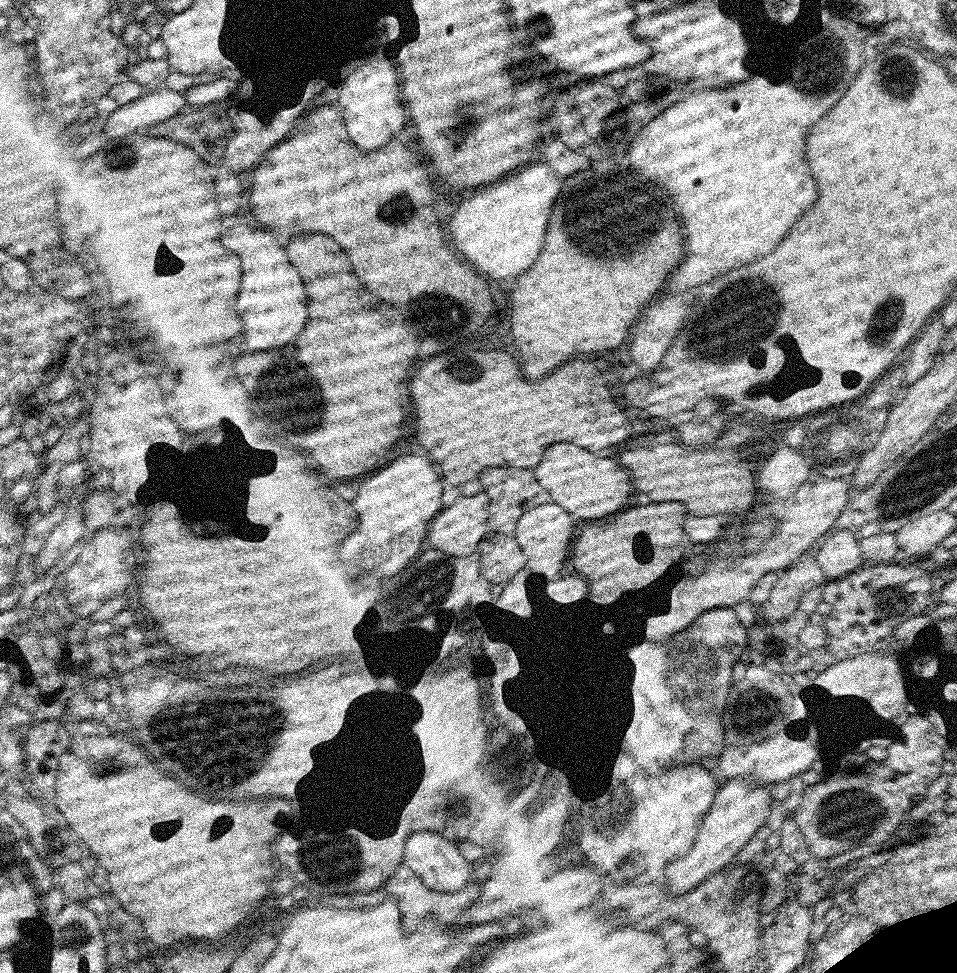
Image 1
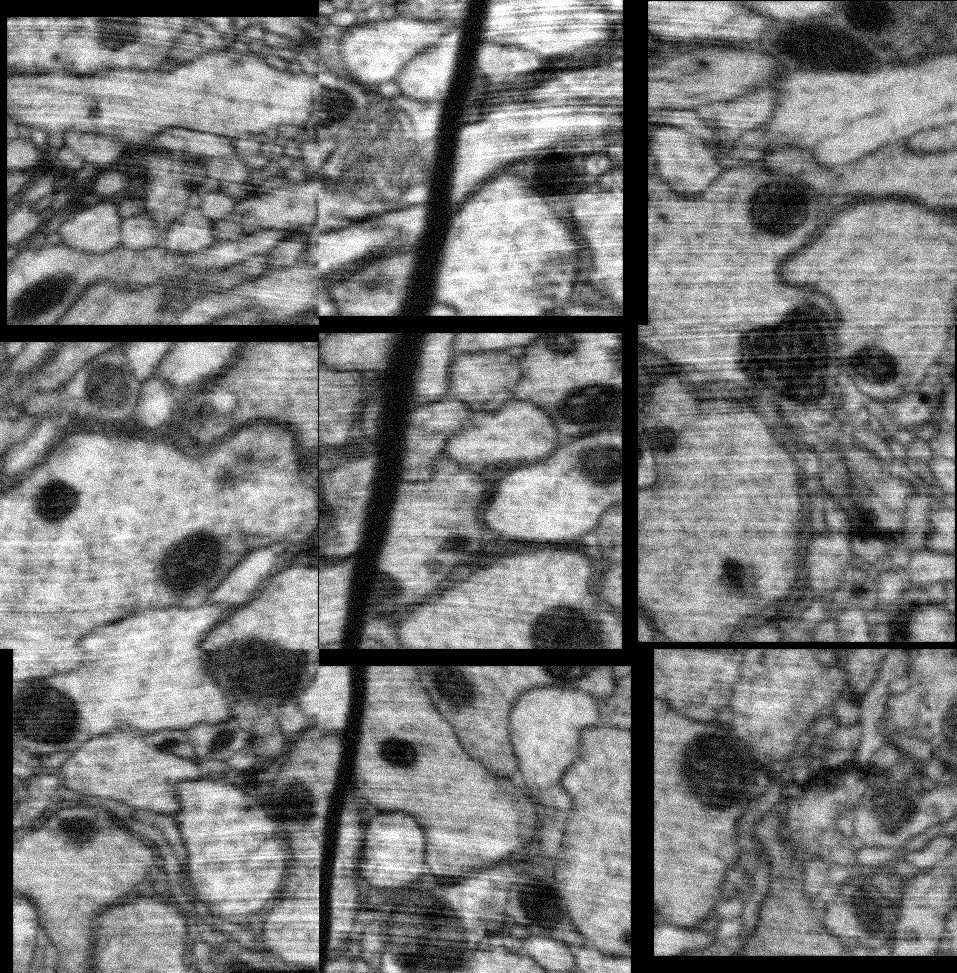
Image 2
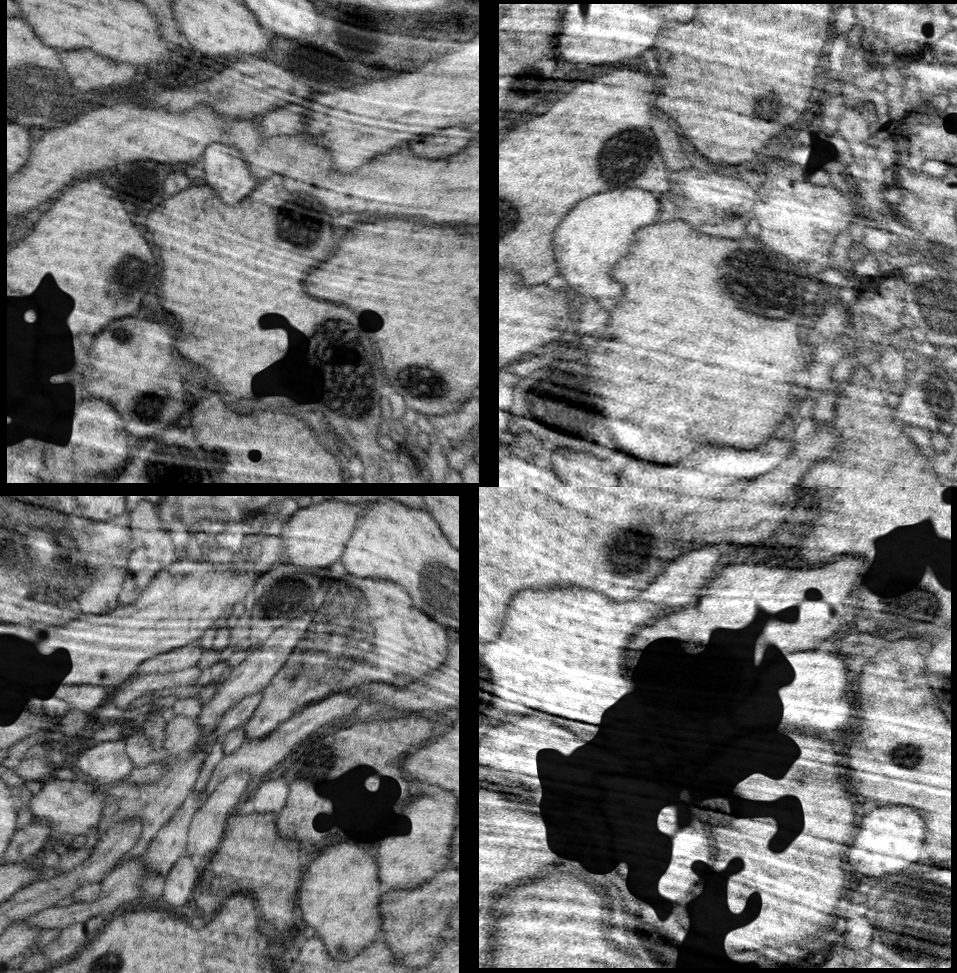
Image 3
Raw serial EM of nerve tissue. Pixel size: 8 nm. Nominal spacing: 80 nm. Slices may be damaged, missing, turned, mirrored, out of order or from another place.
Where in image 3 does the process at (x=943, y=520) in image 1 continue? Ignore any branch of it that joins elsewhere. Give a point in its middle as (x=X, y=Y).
(x=107, y=762)

